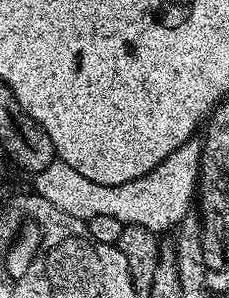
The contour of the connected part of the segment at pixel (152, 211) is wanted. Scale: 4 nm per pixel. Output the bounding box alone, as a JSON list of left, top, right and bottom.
[34,139,202,235]

